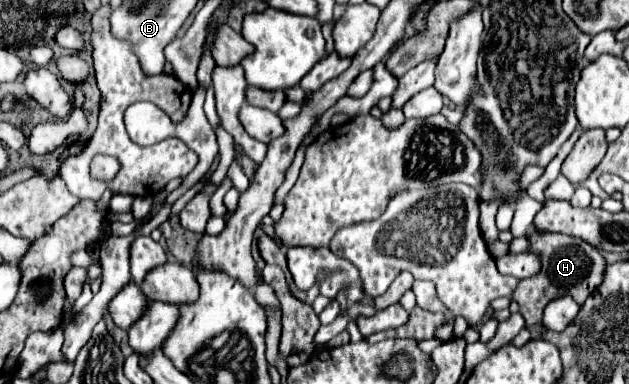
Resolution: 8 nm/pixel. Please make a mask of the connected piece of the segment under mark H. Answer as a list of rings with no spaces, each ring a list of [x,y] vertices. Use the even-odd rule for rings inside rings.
[[[529,234],[531,240],[531,250],[541,254],[543,260],[543,268],[537,276],[533,278],[525,278],[517,284],[515,292],[513,292],[513,300],[519,304],[521,314],[527,322],[529,328],[539,326],[541,324],[541,316],[543,316],[543,308],[549,300],[559,298],[563,294],[575,294],[577,304],[583,304],[585,298],[601,284],[603,278],[603,270],[605,270],[605,260],[599,254],[597,248],[593,248],[591,244],[587,244],[581,238],[575,236],[567,236],[567,234]]]

